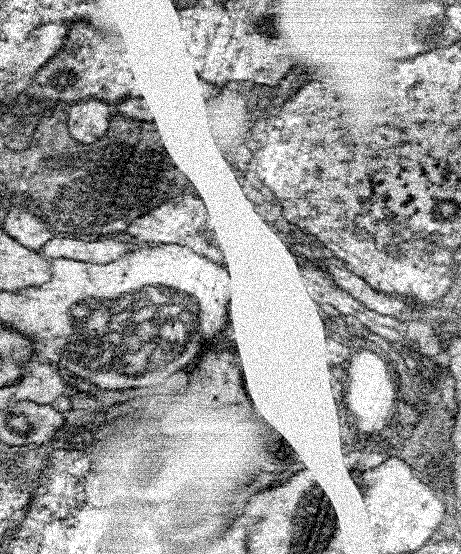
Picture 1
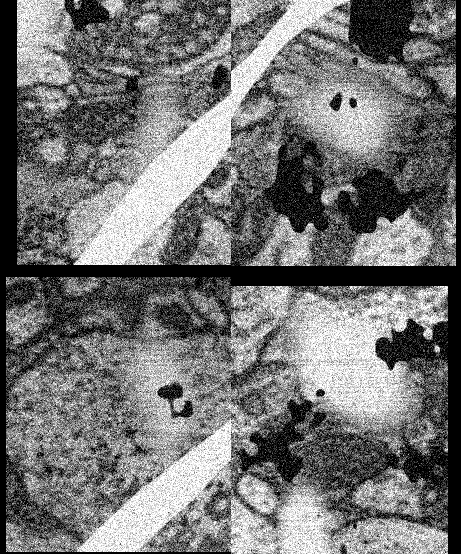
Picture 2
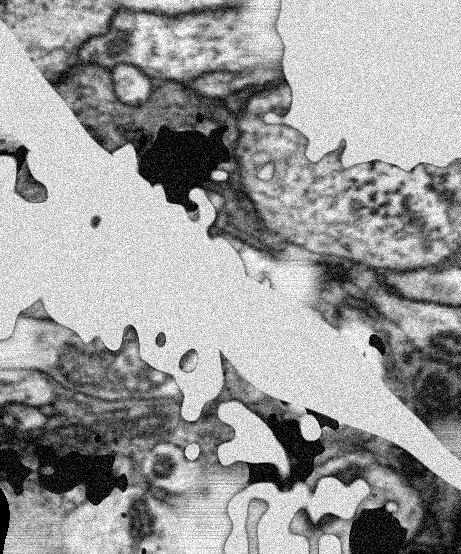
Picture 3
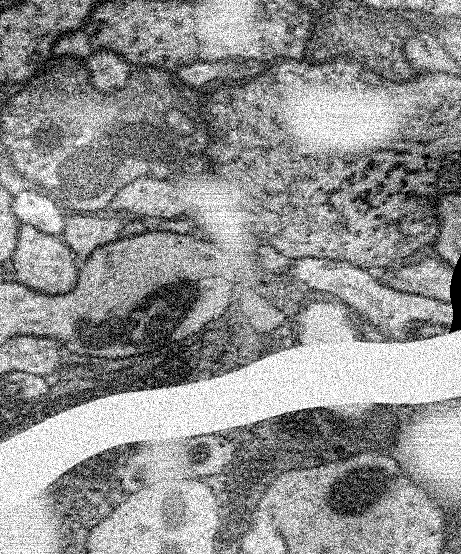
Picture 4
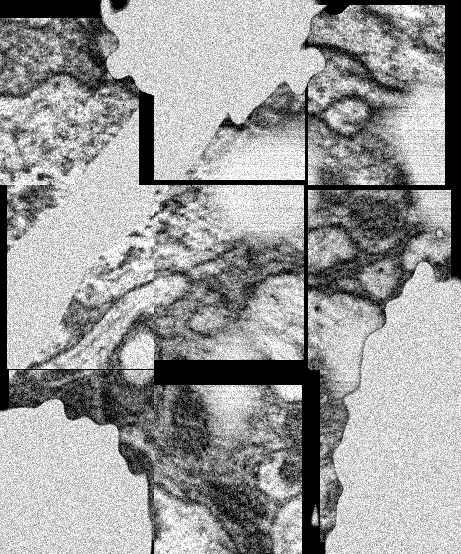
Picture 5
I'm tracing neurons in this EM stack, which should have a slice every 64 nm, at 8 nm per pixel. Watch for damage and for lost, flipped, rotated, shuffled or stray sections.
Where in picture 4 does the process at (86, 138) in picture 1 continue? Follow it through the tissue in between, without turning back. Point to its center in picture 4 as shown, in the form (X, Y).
(109, 72)

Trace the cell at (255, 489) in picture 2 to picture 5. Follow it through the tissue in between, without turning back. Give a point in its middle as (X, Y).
(432, 247)

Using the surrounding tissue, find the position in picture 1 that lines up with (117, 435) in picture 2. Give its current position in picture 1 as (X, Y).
(369, 165)

